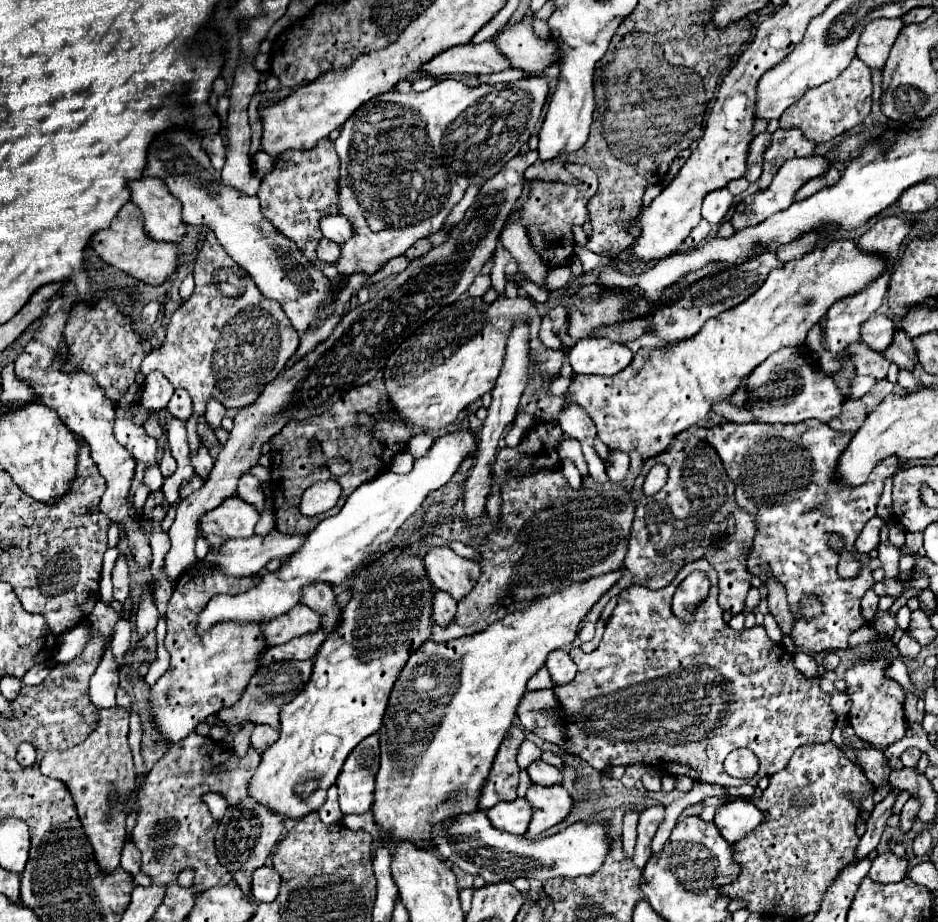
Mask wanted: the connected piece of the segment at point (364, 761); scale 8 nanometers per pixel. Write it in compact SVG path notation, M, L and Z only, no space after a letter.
M368 736L360 748L348 756L336 786L340 792L342 814L364 814L374 802L374 780L380 766L380 738Z

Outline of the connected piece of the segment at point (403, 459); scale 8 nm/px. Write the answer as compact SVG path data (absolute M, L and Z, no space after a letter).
M404 452L402 456L396 456L390 464L390 470L396 472L396 474L406 474L412 470L412 464L414 464L414 456L410 452Z

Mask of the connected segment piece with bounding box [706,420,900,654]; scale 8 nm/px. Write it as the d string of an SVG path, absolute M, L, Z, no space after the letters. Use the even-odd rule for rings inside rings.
M816 420L800 424L724 422L706 434L706 442L720 452L726 474L736 484L736 502L760 520L746 564L748 572L762 580L772 576L786 588L788 606L796 616L796 636L792 636L792 640L796 646L814 654L846 650L850 646L850 634L866 624L860 614L860 600L866 590L874 586L872 572L864 562L864 570L856 580L842 580L836 574L838 558L828 556L828 540L832 534L838 534L846 550L854 552L854 542L864 524L876 514L886 478L900 466L900 460L892 456L892 460L884 460L884 464L872 472L864 486L844 488L832 474L850 438L850 432L832 430ZM808 594L822 602L822 616L812 622L804 622L800 612L800 602Z

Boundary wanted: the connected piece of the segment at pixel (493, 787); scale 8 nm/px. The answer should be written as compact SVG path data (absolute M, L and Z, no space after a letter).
M512 724L506 738L502 740L496 760L492 764L492 770L488 774L488 780L484 782L484 788L480 792L478 806L480 810L490 810L498 802L510 802L516 800L516 788L520 782L520 768L516 764L518 748L526 740L524 732L518 728L518 724Z

